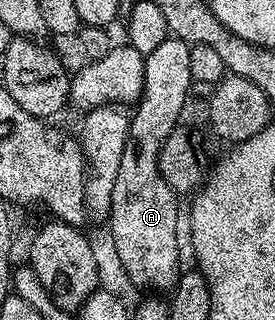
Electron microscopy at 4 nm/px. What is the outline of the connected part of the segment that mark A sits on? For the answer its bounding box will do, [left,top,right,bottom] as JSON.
[108,38,194,290]

